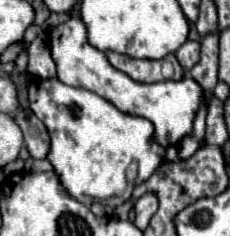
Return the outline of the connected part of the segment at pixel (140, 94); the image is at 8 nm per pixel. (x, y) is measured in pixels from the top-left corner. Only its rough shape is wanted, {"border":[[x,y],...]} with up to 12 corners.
{"border":[[77,16],[49,30],[63,84],[151,120],[161,146],[193,134],[203,90],[141,84],[89,44]]}

